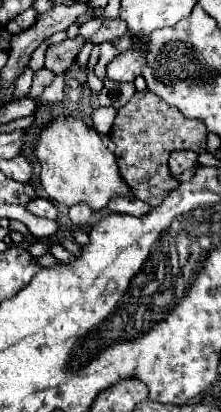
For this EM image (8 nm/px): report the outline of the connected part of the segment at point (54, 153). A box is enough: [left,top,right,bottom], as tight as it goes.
[34,116,134,212]

